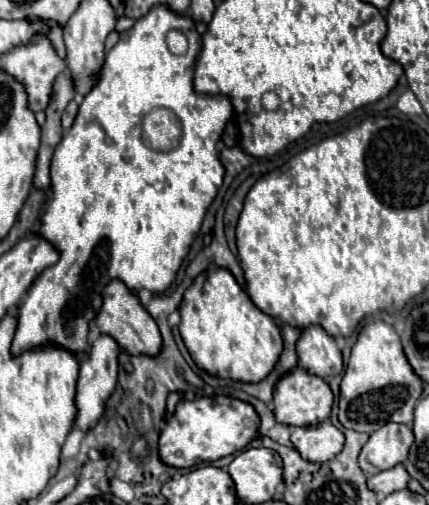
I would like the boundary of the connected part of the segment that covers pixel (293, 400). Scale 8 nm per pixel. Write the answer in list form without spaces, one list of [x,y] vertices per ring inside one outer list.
[[[296,366],[288,374],[284,374],[274,388],[274,416],[278,422],[290,424],[290,426],[320,424],[322,420],[326,420],[330,416],[332,402],[334,402],[334,394],[332,394],[330,386],[320,376],[314,376],[300,366]]]

